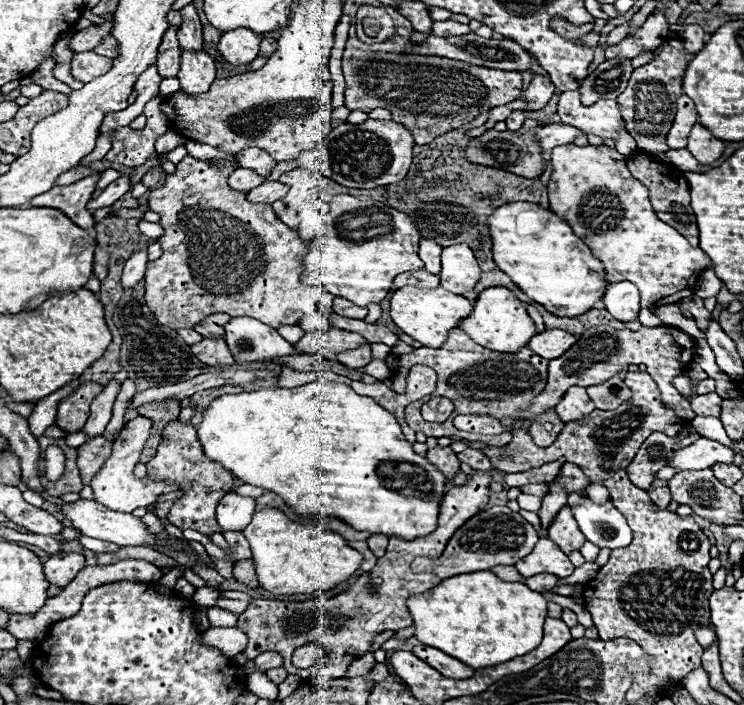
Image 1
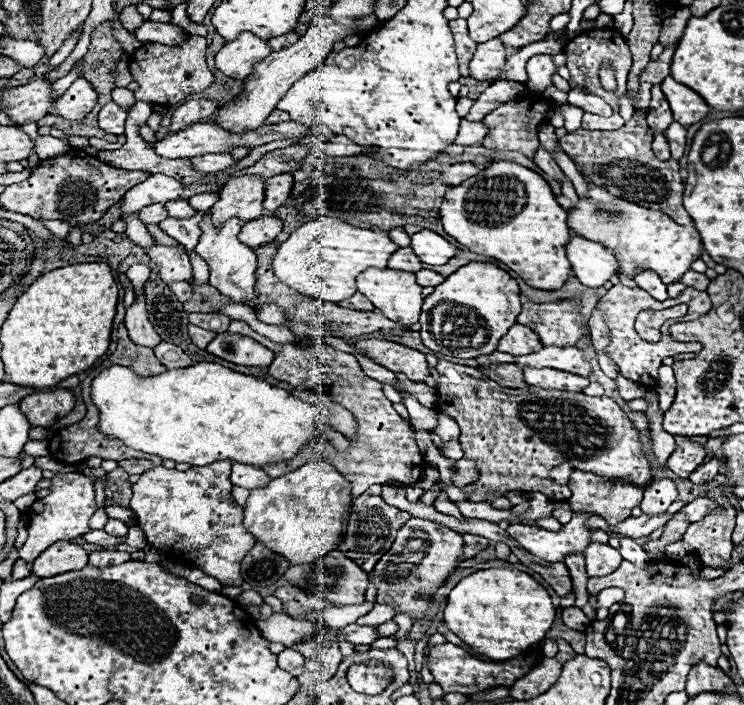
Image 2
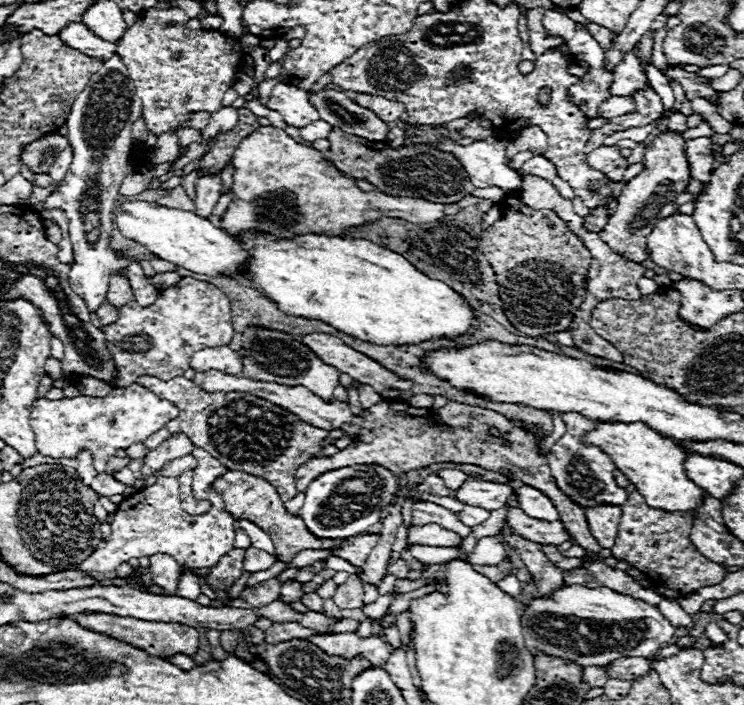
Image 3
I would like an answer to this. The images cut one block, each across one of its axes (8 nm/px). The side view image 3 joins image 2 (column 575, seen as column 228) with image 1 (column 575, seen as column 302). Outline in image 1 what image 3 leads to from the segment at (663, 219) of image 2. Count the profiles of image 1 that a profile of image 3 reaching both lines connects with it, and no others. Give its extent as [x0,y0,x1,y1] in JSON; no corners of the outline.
[548,144,710,308]

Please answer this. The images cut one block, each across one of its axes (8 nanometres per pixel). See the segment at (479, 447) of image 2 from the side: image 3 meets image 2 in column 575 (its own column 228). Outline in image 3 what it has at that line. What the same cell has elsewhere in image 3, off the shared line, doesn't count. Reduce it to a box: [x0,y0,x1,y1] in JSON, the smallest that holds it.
[136,376,328,502]

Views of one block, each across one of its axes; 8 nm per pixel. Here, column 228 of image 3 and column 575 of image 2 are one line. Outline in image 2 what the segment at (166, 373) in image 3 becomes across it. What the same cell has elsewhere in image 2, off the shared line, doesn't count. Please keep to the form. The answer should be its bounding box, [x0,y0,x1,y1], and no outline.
[518,300,584,346]

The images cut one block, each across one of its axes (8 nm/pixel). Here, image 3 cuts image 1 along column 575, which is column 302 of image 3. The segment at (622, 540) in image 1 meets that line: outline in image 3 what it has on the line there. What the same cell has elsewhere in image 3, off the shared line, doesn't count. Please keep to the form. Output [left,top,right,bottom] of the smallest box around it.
[298,464,396,538]

